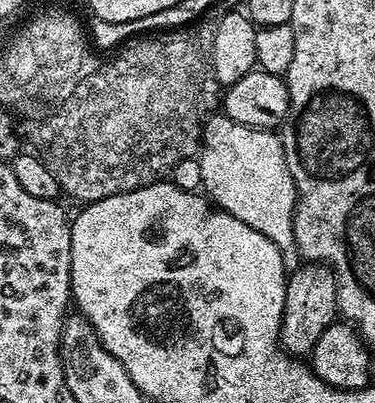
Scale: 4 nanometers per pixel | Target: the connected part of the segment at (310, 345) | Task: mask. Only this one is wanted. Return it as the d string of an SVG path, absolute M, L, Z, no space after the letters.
M302 264L298 271L291 273L286 280L286 299L282 309L280 345L291 356L306 356L314 349L316 340L335 321L338 314L336 300L336 280L328 266L321 264Z

